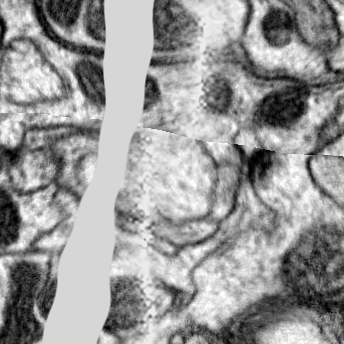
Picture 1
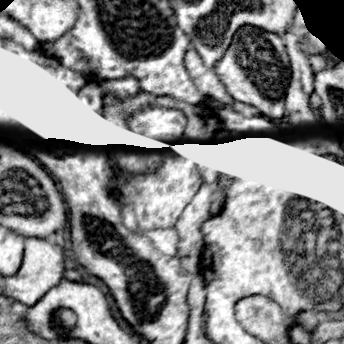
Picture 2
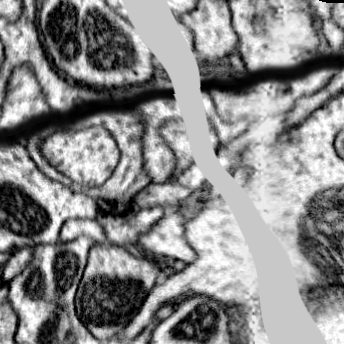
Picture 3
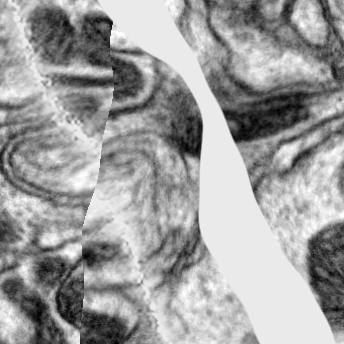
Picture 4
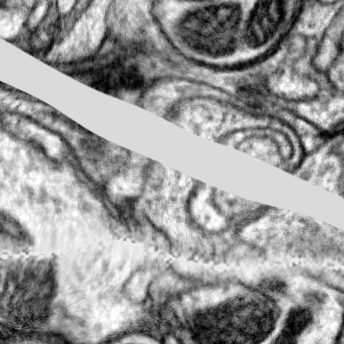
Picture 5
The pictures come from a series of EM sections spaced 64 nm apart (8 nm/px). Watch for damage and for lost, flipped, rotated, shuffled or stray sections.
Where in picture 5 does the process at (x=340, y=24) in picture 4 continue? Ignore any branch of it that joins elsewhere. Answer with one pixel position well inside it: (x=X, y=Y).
(x=37, y=16)

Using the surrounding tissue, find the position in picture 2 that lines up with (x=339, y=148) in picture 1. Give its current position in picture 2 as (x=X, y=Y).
(x=216, y=311)

